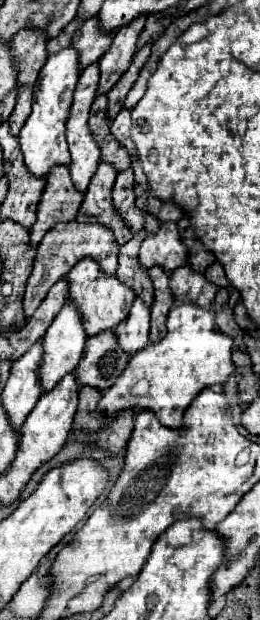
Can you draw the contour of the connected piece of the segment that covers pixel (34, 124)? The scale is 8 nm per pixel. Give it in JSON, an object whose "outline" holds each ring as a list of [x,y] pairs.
{"outline":[[[72,45],[64,47],[58,53],[48,55],[48,61],[40,71],[38,87],[34,93],[32,113],[26,119],[26,123],[18,135],[20,149],[24,153],[24,163],[26,163],[28,171],[32,171],[32,175],[36,175],[36,177],[46,177],[50,167],[54,167],[58,163],[60,165],[70,163],[70,151],[68,151],[68,141],[66,141],[66,121],[70,115],[72,95],[74,95],[74,87],[80,79],[80,73],[82,73],[80,55]]]}

